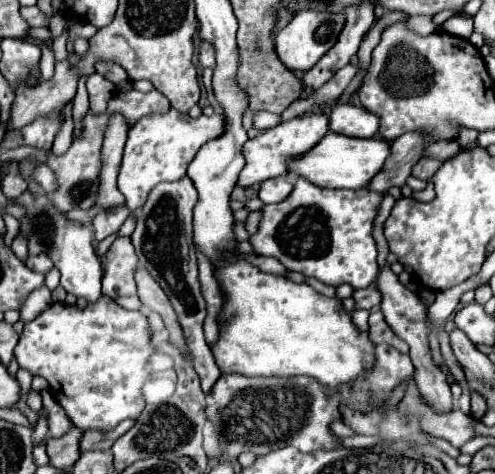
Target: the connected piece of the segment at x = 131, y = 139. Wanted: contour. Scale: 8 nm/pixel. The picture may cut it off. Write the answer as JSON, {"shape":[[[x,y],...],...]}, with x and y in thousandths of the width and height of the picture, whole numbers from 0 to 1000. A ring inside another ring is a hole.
{"shape":[[[414,143],[408,154],[408,175],[418,196],[418,209],[432,230],[428,247],[404,243],[400,251],[388,251],[384,243],[368,243],[364,234],[352,234],[343,226],[331,243],[295,243],[279,259],[271,259],[259,276],[255,319],[246,335],[246,361],[238,369],[238,399],[255,416],[255,432],[263,445],[275,445],[291,432],[299,407],[307,395],[315,395],[327,382],[356,382],[376,369],[376,357],[400,314],[420,297],[436,293],[453,276],[453,247],[448,228],[428,190],[428,143]]]}

